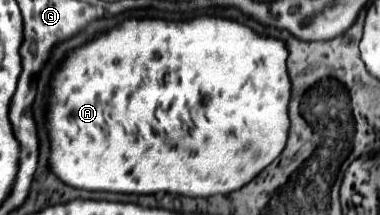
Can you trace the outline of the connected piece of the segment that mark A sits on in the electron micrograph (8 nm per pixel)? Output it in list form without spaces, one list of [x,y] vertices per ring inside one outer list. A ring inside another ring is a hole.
[[[198,16],[186,22],[126,18],[114,28],[96,34],[90,42],[70,50],[60,62],[60,68],[54,70],[50,78],[50,94],[44,112],[48,140],[50,140],[50,158],[48,158],[50,168],[54,176],[64,184],[90,192],[116,192],[116,194],[168,192],[190,198],[210,198],[214,194],[236,192],[248,182],[252,182],[286,148],[288,130],[290,130],[288,100],[292,92],[286,58],[288,58],[288,48],[282,40],[272,36],[260,36],[236,20],[226,20],[216,16]]]

